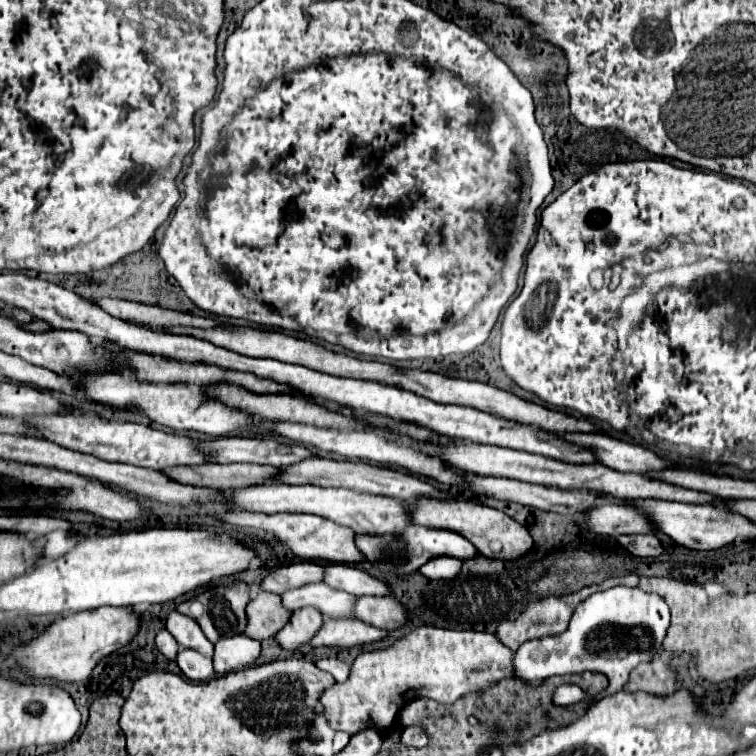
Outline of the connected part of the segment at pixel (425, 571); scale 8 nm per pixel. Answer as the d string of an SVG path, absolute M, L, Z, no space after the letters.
M437 556L433 560L429 560L427 564L423 564L419 568L419 572L429 578L429 580L451 580L459 574L463 562L457 558L449 558L449 556Z

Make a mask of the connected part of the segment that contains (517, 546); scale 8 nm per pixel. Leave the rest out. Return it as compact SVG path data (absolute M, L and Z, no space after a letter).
M421 498L413 502L411 518L413 518L413 524L427 526L427 528L445 528L445 530L453 530L465 536L477 548L477 552L487 558L509 562L509 560L519 560L535 550L533 538L525 526L515 522L505 512L499 512L495 508L481 506L475 502L467 502L467 500L443 500L441 502L441 500Z

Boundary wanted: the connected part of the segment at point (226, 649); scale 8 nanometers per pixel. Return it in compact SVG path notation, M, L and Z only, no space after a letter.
M245 634L231 636L225 640L219 640L215 644L215 654L213 654L213 666L219 676L247 668L255 664L259 658L261 644Z

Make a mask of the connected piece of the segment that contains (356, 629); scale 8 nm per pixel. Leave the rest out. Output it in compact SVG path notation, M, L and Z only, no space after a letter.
M325 620L321 630L309 642L311 646L339 646L339 648L353 648L363 644L373 644L387 638L389 632L365 624L361 620Z

